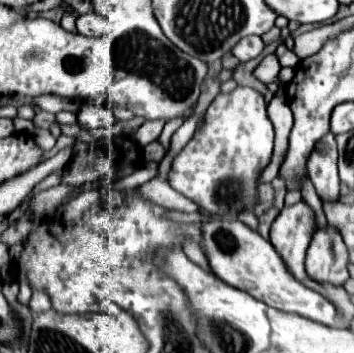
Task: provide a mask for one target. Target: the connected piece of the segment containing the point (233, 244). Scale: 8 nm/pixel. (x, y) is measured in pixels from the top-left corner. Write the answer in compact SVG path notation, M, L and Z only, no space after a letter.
M210 220L200 224L202 234L204 234L204 250L210 262L212 272L224 280L226 284L248 292L256 300L282 310L290 314L298 314L302 318L314 320L324 326L338 326L338 312L336 308L318 292L310 290L302 282L290 274L290 270L284 266L284 260L280 254L274 250L274 246L264 240L256 230L248 228L240 220Z

